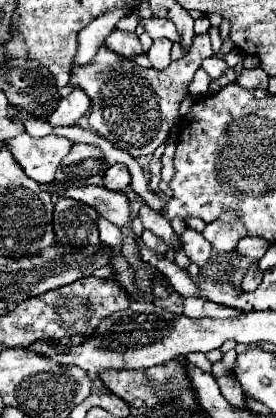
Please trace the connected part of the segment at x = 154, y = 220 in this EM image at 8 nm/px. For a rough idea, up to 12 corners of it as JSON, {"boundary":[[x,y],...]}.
{"boundary":[[140,207],[144,229],[150,229],[172,249],[180,249],[174,229],[166,217]]}

